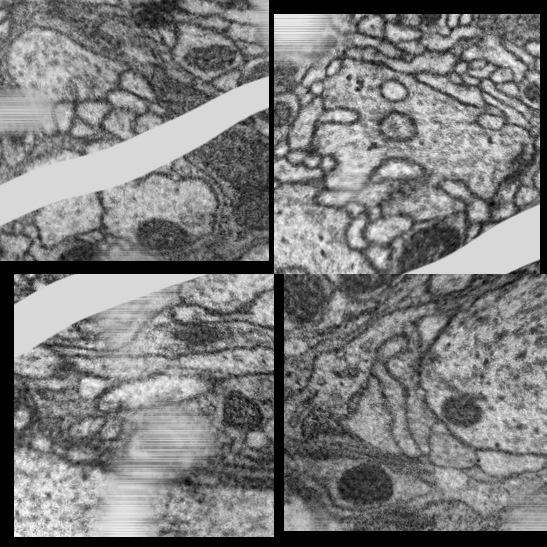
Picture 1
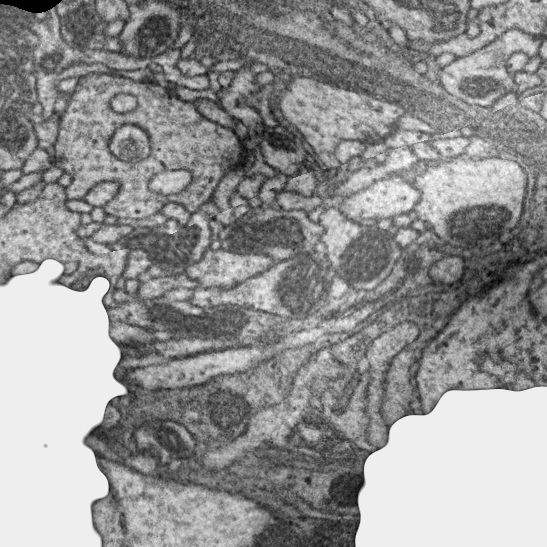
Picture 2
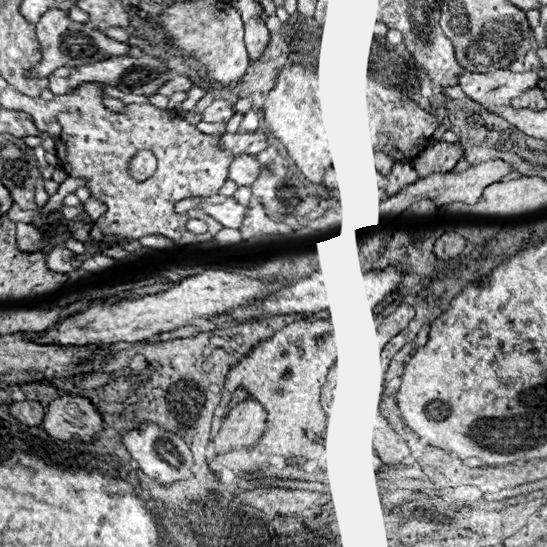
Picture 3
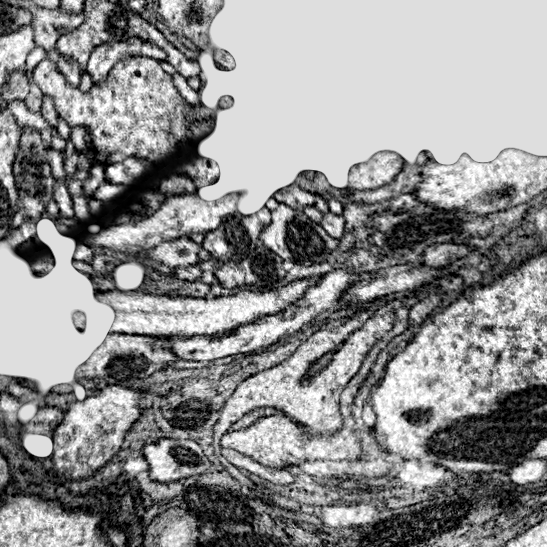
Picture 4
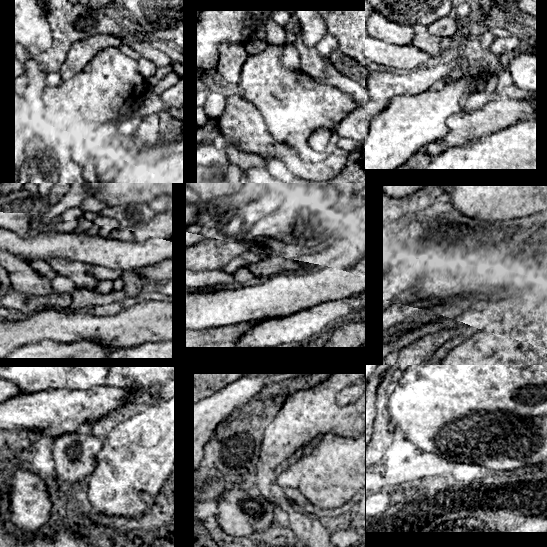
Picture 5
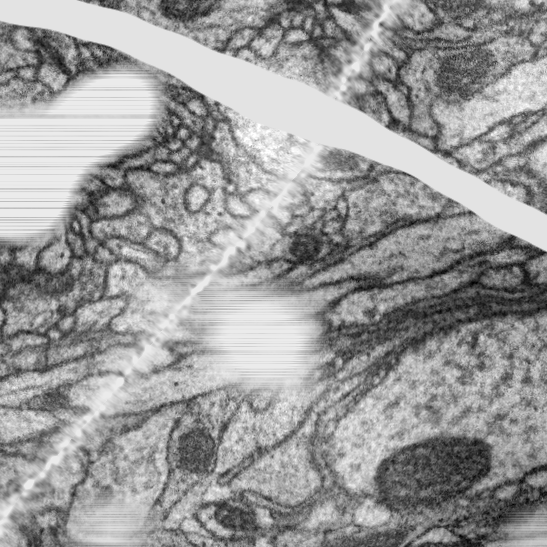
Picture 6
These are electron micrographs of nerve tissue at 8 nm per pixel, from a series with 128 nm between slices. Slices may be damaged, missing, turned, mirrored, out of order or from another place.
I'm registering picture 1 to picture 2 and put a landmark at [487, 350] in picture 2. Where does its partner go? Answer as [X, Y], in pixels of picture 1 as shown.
[481, 350]

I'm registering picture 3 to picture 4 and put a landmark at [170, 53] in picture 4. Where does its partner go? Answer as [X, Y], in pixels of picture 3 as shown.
[155, 81]

